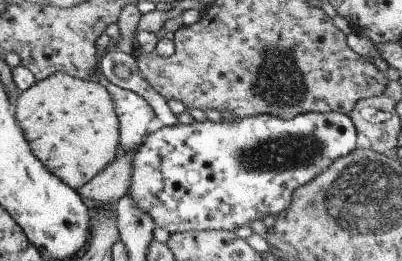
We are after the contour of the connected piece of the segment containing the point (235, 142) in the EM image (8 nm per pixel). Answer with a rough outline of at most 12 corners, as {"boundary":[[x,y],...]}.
{"boundary":[[340,112],[164,126],[127,194],[168,233],[250,227],[356,149]]}

